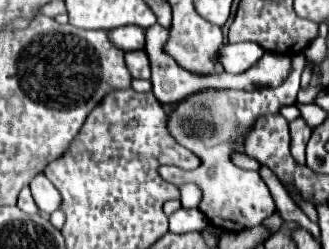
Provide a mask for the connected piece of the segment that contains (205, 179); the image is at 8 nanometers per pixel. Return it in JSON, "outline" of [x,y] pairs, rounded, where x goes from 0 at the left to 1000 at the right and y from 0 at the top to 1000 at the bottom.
{"outline":[[[903,217],[891,225],[891,281],[878,297],[878,313],[848,345],[848,353],[812,353],[812,361],[769,361],[769,369],[739,369],[739,361],[629,361],[629,369],[605,369],[605,378],[587,378],[574,394],[562,394],[556,410],[544,410],[532,426],[532,442],[514,458],[514,530],[520,546],[550,578],[562,586],[568,602],[581,602],[605,643],[605,675],[593,683],[550,683],[538,667],[489,667],[483,675],[483,699],[502,731],[514,739],[532,739],[538,755],[556,747],[556,739],[599,739],[611,779],[617,779],[617,803],[605,811],[605,843],[629,867],[635,896],[647,908],[672,908],[696,932],[726,932],[726,924],[757,924],[769,908],[787,908],[805,876],[818,876],[830,851],[836,851],[836,811],[830,811],[830,787],[818,779],[818,755],[812,739],[793,723],[787,691],[757,691],[757,683],[733,683],[720,675],[702,643],[696,643],[696,618],[708,618],[702,586],[708,570],[739,570],[745,562],[745,530],[757,530],[757,506],[775,498],[775,482],[793,466],[793,458],[824,458],[824,450],[848,450],[854,426],[866,418],[897,418],[903,402],[903,369],[909,369],[909,313],[915,313],[915,289],[921,289],[921,265],[927,265],[927,225]]]}

